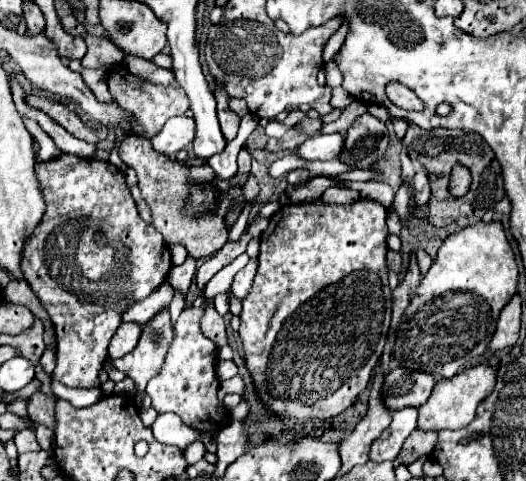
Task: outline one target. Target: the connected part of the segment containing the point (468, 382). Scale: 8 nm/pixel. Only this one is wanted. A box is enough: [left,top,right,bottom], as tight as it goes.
[418,364,498,430]

